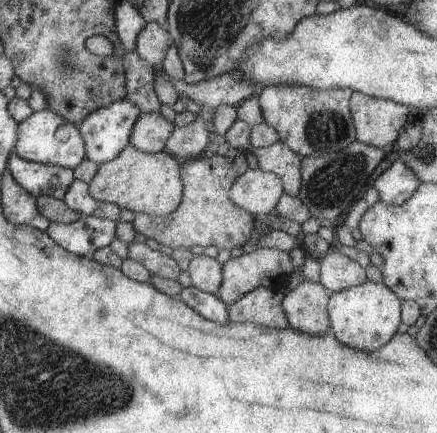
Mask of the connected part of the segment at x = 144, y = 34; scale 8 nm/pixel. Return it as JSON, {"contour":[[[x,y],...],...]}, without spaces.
{"contour":[[[147,22],[137,34],[135,51],[150,66],[158,68],[169,47],[169,34],[157,22]]]}

